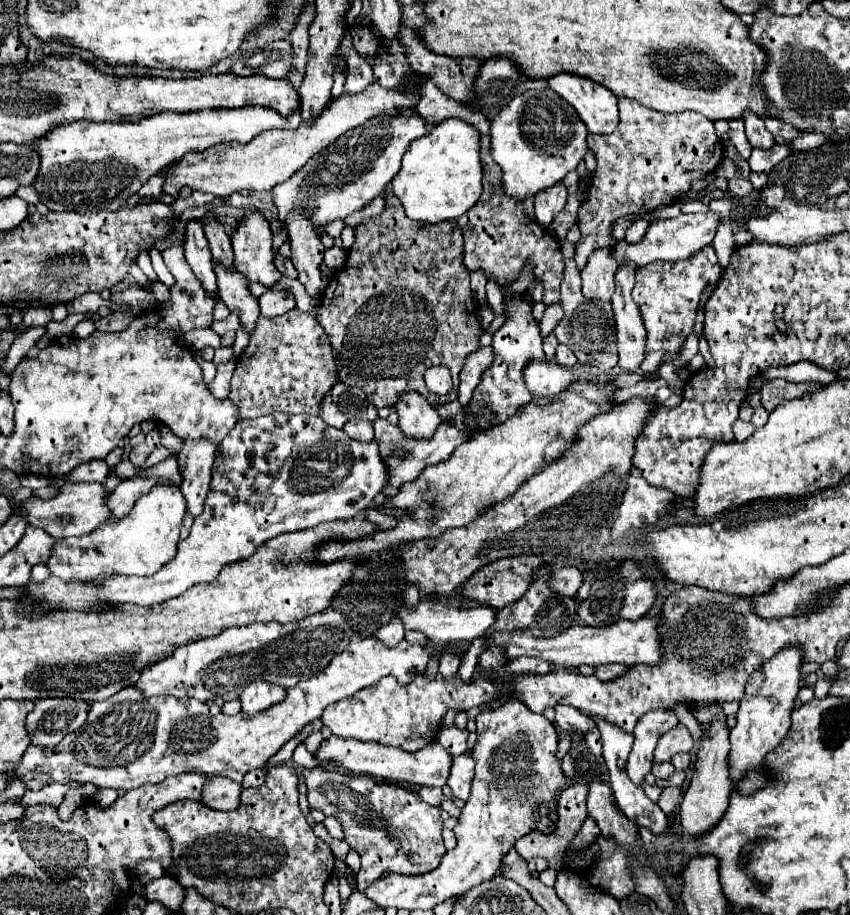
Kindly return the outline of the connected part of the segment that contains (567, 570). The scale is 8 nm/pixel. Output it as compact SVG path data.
M567 565L567 567L561 567L561 569L557 569L557 571L553 573L553 577L551 577L551 581L549 581L549 587L551 587L555 593L559 593L561 597L571 597L571 599L575 599L581 583L583 583L581 571Z

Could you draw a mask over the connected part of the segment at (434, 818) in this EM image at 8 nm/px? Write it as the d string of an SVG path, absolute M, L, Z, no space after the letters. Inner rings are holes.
M305 767L301 769L301 777L307 785L309 807L327 817L335 817L345 831L345 841L361 855L361 871L357 875L359 887L367 887L383 871L419 875L433 871L441 862L445 855L441 839L441 807L427 805L417 793L405 787L377 783L375 779L361 775Z

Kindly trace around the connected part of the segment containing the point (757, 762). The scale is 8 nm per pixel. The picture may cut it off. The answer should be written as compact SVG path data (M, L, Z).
M787 647L773 655L749 677L745 685L745 695L739 701L737 725L731 729L731 779L737 791L755 793L769 781L763 771L759 771L767 753L771 753L787 735L791 727L791 711L799 691L803 653L801 647Z

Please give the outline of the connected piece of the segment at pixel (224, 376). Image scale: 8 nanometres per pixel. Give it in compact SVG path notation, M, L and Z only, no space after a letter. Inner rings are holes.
M229 361L225 365L217 365L217 375L215 379L207 385L209 391L219 397L219 399L225 399L229 395L229 383L231 383L231 375L235 371L235 363Z

